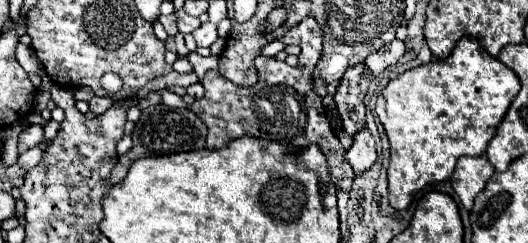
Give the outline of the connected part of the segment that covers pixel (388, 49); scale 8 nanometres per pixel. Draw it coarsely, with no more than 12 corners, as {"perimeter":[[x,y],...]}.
{"perimeter":[[392,40],[370,54],[364,64],[374,76],[396,64],[404,42]]}

